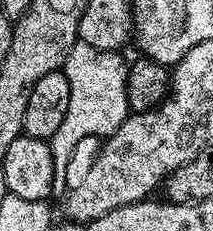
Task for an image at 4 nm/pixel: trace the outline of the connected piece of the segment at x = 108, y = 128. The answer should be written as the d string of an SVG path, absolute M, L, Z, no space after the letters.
M78 41L65 60L62 71L68 78L68 111L63 125L49 141L53 154L54 175L63 173L64 163L70 158L77 143L85 136L96 136L99 132L114 133L130 115L127 106L127 70L129 68L121 53L102 51Z

